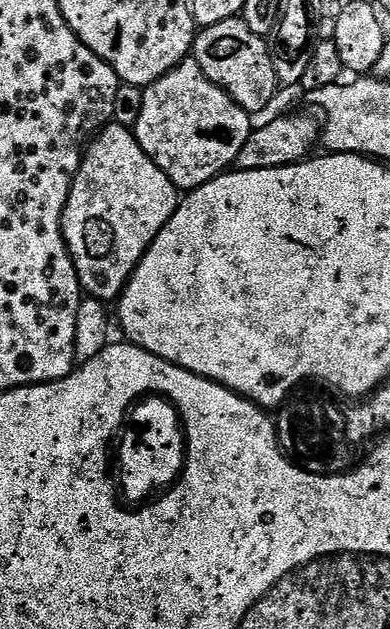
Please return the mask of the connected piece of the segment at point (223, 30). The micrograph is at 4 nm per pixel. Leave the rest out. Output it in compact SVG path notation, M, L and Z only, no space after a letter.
M243 17L203 27L196 36L194 57L208 79L225 90L248 114L259 116L275 100L278 83L272 47L265 38L246 28Z

